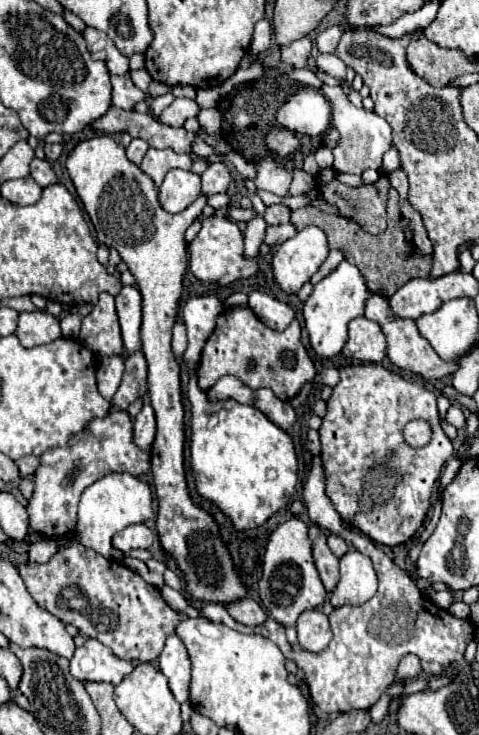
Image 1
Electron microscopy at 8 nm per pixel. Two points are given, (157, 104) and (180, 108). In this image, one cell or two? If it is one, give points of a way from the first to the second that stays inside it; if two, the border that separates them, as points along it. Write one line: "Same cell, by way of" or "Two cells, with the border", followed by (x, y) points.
Two cells, with the border (158, 117), (170, 104), (172, 104), (172, 102), (174, 102), (176, 98)

